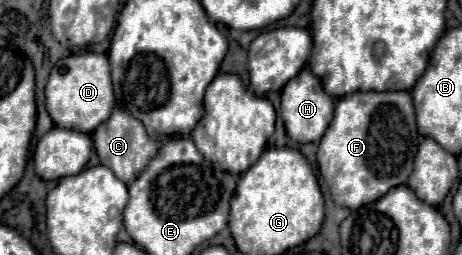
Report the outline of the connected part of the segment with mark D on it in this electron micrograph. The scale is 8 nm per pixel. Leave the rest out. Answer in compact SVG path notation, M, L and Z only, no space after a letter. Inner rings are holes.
M82 52L56 62L46 82L46 110L56 126L78 132L94 132L98 124L106 122L114 108L114 94L110 82L110 64L106 54Z

